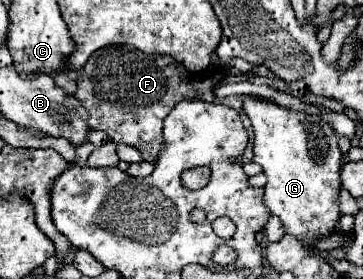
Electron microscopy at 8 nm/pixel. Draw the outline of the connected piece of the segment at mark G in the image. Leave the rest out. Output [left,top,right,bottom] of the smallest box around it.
[244,98,342,248]

